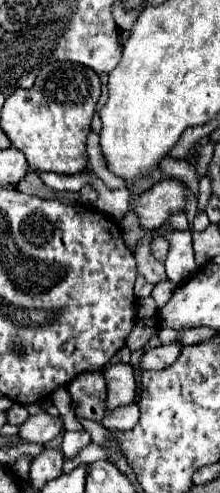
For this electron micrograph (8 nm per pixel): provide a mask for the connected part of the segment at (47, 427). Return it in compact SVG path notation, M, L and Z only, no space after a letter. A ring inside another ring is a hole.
M41 411L37 415L31 415L19 431L19 437L23 441L31 443L47 443L55 439L63 431L63 419L61 417L51 417L49 413Z

